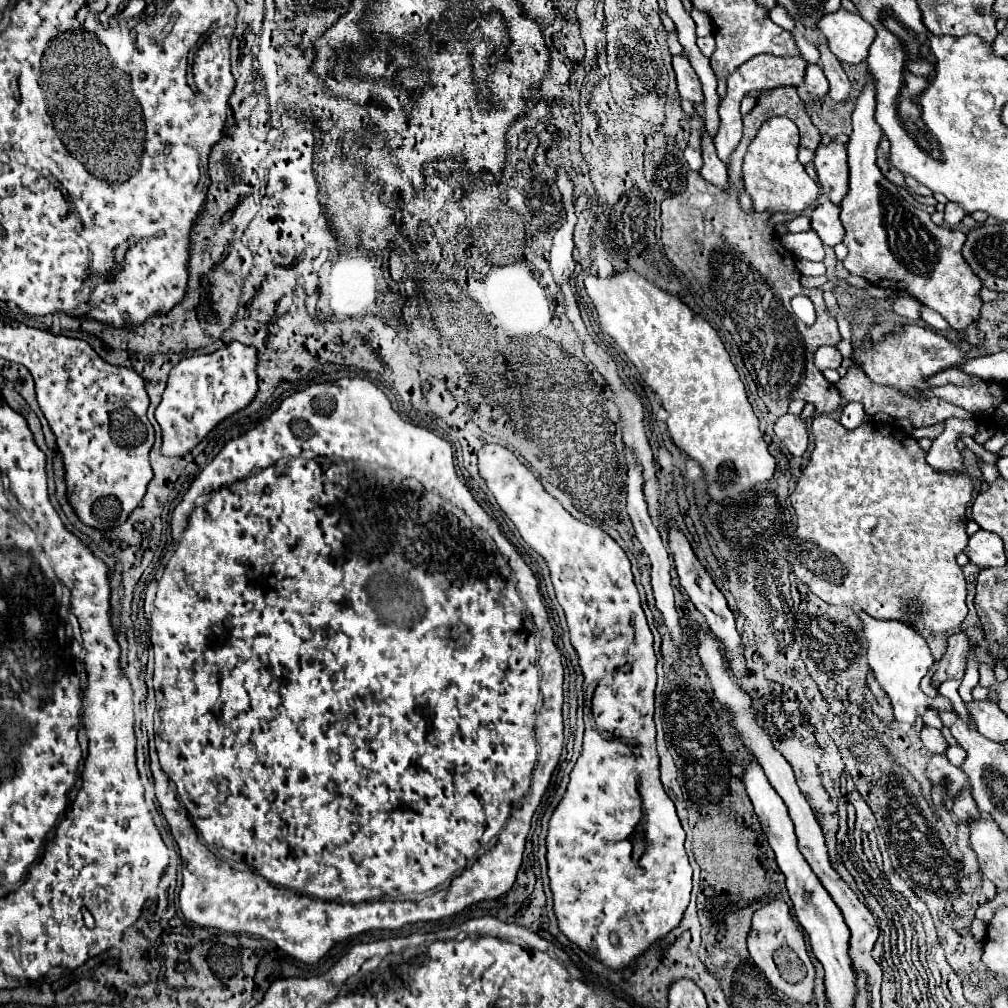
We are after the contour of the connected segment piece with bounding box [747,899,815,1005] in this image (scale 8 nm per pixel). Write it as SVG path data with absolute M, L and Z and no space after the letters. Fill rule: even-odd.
M775 899L775 901L769 901L769 903L765 903L761 909L755 911L753 921L751 921L751 931L749 931L749 935L747 935L747 947L749 947L751 959L763 969L763 973L767 975L767 979L771 981L773 987L777 987L779 991L783 991L783 993L789 995L791 999L799 1001L801 1005L805 1005L805 1003L809 1003L809 1001L813 999L813 979L815 979L815 969L813 969L811 959L809 959L809 955L807 955L803 933L799 931L797 923L793 921L793 917L791 917L789 907L787 907L785 901ZM783 945L791 947L791 949L799 955L799 959L803 961L803 965L807 967L807 975L805 975L805 979L803 979L801 983L797 983L797 985L789 985L785 979L781 979L781 977L779 977L779 971L777 971L777 967L775 967L775 963L773 963L773 951L779 949L779 947L783 947Z

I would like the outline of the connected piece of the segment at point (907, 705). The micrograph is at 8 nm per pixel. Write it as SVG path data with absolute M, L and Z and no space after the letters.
M857 611L857 617L863 623L869 665L871 665L879 685L893 701L897 721L913 725L917 719L917 709L921 706L945 711L953 710L953 705L948 698L943 695L936 698L927 697L919 687L923 675L933 665L933 657L931 657L931 651L929 651L925 639L919 633L915 633L915 629L911 629L911 625L907 625L903 621L891 621L891 619L873 619L871 615L861 613L861 611Z

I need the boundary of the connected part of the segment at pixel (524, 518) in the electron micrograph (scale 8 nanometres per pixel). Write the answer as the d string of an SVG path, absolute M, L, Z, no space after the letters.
M483 445L481 447L479 471L481 471L483 479L487 481L487 487L495 495L499 507L507 513L507 517L519 529L521 537L547 561L547 567L551 571L551 581L555 587L555 597L565 611L569 633L571 633L571 645L579 653L579 665L581 665L583 675L585 675L583 693L585 693L585 723L587 725L585 725L583 751L581 751L581 755L579 755L579 759L571 771L571 781L569 781L567 793L551 815L549 833L547 833L547 863L549 863L549 879L551 879L551 891L553 891L553 899L555 899L555 915L559 919L559 929L575 945L579 945L585 953L599 959L603 965L607 965L611 969L623 969L623 967L631 965L631 961L635 961L637 955L647 951L653 941L665 937L671 929L675 929L681 923L683 913L689 905L691 887L693 887L691 885L691 865L687 861L687 853L683 847L685 831L679 823L673 801L667 797L667 793L659 781L659 757L655 751L655 723L653 723L653 691L655 691L655 681L657 681L657 673L655 673L657 659L655 659L655 651L653 651L653 635L649 631L645 613L643 613L641 603L639 603L639 593L637 593L637 587L633 583L631 561L627 559L625 551L605 531L601 531L597 527L589 527L589 525L577 521L571 513L567 513L563 509L563 505L543 489L539 479L509 449L505 449L501 445Z

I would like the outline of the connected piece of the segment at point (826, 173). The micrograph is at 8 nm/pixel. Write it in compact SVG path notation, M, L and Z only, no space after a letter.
M835 141L829 145L821 145L815 151L813 165L815 165L823 195L831 203L839 205L849 189L849 167L847 167L845 145L835 143Z

